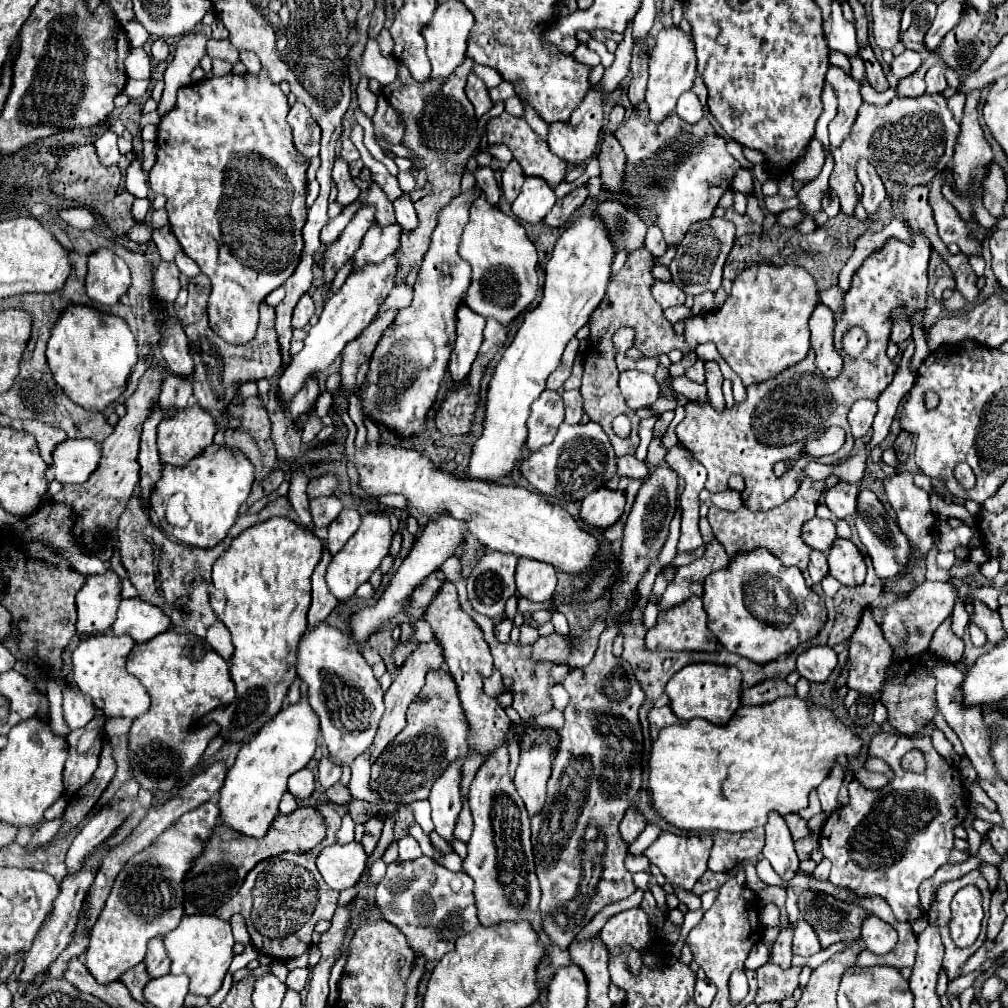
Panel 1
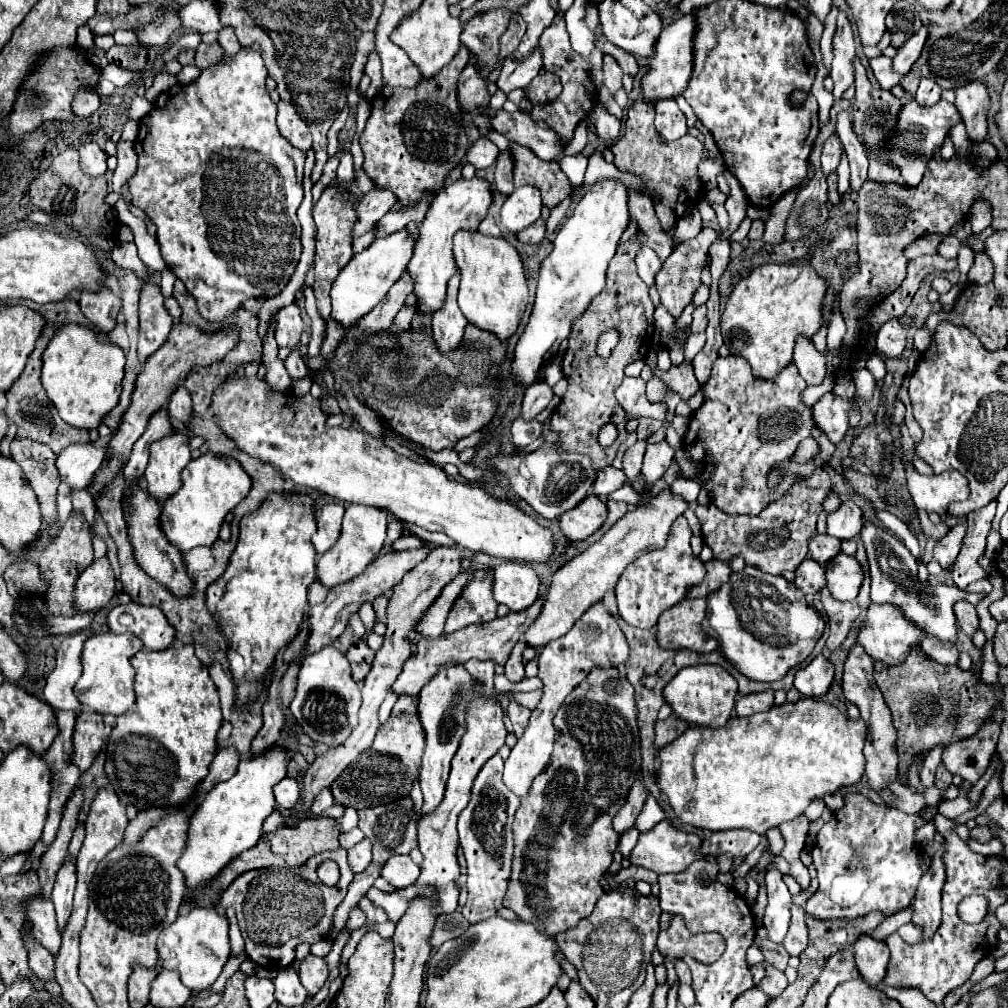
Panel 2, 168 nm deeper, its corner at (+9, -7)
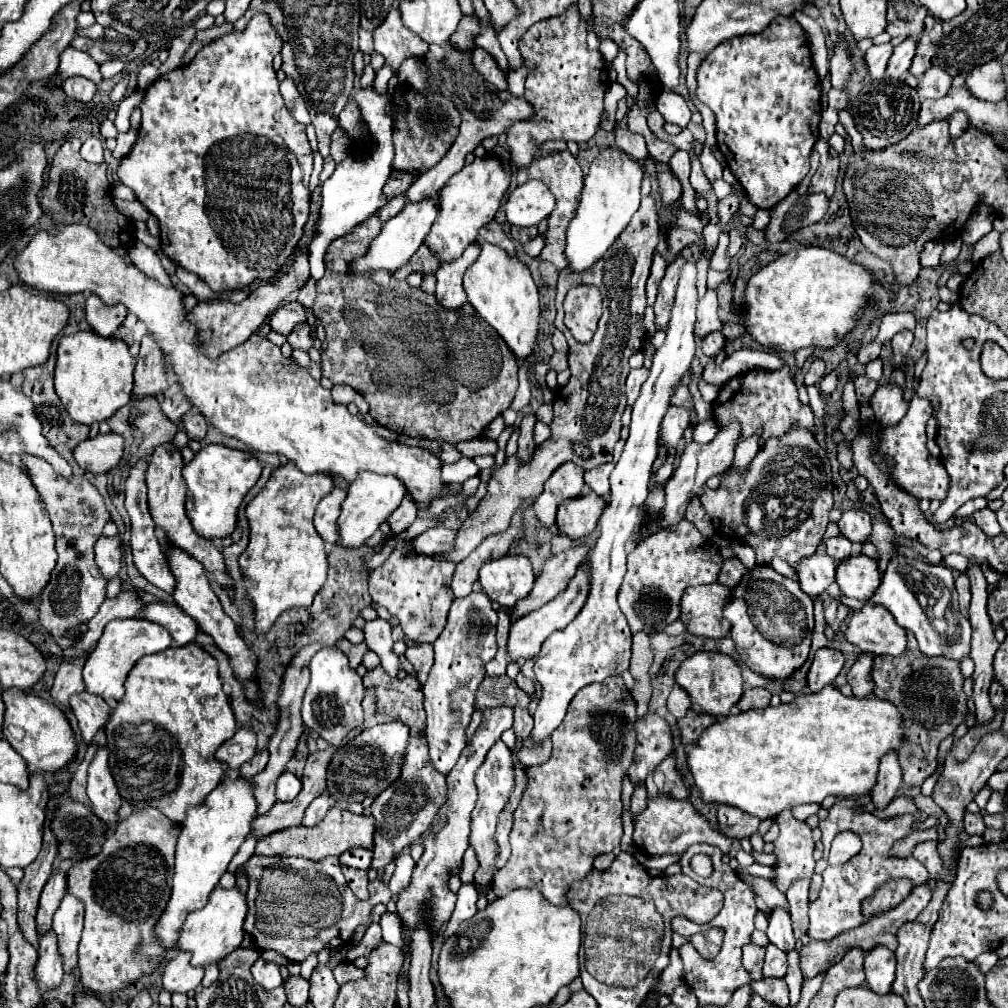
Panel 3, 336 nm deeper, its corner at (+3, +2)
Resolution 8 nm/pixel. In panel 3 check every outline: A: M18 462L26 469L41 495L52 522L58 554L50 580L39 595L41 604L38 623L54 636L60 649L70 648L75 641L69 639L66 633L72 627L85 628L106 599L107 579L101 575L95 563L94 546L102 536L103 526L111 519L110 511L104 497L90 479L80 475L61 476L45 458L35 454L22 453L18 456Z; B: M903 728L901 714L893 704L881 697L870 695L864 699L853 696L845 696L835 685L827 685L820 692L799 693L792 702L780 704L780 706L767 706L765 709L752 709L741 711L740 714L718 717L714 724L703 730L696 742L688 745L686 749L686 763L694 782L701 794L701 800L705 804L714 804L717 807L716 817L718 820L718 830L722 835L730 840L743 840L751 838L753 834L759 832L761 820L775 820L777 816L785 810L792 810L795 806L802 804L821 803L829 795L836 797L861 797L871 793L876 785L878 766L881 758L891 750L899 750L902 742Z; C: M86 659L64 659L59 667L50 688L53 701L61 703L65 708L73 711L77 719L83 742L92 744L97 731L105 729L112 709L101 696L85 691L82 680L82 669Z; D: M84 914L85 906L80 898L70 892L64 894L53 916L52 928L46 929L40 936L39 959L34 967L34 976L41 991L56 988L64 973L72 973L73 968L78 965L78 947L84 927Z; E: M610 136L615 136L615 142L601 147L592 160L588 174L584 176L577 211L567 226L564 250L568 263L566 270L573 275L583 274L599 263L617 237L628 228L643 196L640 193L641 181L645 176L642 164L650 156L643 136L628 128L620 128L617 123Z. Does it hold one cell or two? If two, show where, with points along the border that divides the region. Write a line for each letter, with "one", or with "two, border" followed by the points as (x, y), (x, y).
A: one
B: two, border (717, 807), (719, 805), (736, 807), (739, 810), (754, 815), (760, 820)
C: two, border (84, 691), (74, 694), (69, 698), (72, 709)
D: two, border (52, 926), (57, 936), (57, 944), (63, 960), (64, 972)
E: two, border (612, 145), (615, 145), (627, 155), (642, 163)

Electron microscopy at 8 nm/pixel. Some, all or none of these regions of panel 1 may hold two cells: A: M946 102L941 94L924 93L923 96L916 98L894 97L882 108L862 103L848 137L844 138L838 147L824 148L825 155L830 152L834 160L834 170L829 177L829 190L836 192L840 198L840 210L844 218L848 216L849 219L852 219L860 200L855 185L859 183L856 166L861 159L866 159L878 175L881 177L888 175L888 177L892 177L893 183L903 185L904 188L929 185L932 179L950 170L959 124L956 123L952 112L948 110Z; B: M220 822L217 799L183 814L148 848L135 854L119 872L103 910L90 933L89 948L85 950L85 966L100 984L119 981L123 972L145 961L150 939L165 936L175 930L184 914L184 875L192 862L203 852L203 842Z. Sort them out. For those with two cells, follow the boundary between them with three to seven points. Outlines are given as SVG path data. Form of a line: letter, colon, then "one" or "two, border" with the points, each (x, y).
A: one
B: one

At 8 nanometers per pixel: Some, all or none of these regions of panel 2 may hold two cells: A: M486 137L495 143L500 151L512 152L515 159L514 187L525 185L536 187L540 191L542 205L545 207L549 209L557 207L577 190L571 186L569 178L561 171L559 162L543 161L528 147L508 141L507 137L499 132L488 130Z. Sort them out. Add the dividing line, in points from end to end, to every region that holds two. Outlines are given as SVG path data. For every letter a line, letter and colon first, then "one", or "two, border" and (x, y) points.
A: one

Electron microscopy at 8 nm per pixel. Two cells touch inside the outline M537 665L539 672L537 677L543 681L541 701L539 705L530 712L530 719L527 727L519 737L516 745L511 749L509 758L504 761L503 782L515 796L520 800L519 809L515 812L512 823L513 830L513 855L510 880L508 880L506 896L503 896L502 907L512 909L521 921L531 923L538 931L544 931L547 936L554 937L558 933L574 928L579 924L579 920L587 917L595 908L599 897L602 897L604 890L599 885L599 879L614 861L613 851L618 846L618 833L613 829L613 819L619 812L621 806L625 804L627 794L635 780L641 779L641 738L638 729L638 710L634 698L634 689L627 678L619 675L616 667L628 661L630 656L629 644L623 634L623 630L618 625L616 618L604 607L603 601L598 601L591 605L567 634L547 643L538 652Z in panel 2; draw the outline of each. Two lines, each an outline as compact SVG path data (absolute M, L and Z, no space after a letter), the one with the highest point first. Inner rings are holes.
M598 601L591 605L591 607L577 619L575 625L573 625L567 634L547 643L543 648L540 648L538 654L539 661L537 661L537 665L539 672L537 673L537 677L543 681L543 696L541 696L539 705L530 712L530 719L523 735L518 738L519 740L516 745L511 749L508 756L509 758L504 761L503 782L505 786L520 799L527 796L535 777L538 777L549 763L549 758L554 748L556 733L553 718L563 704L563 700L585 680L585 677L587 677L593 668L616 668L618 665L626 663L630 656L630 649L623 630L618 625L616 618L604 607L603 601Z
M593 668L587 677L569 696L563 700L563 704L553 718L555 729L554 748L549 758L546 769L531 783L530 792L520 800L519 809L515 812L512 823L513 830L513 855L510 880L508 880L506 896L503 896L502 907L512 909L521 921L531 923L538 931L544 931L547 936L554 937L558 933L574 928L579 924L579 920L587 917L595 908L599 897L602 897L604 890L599 885L599 879L614 861L613 851L618 846L618 833L613 829L613 819L619 812L621 806L625 804L627 794L635 780L641 779L641 738L638 729L638 710L634 698L634 689L627 678L619 675L617 668Z

